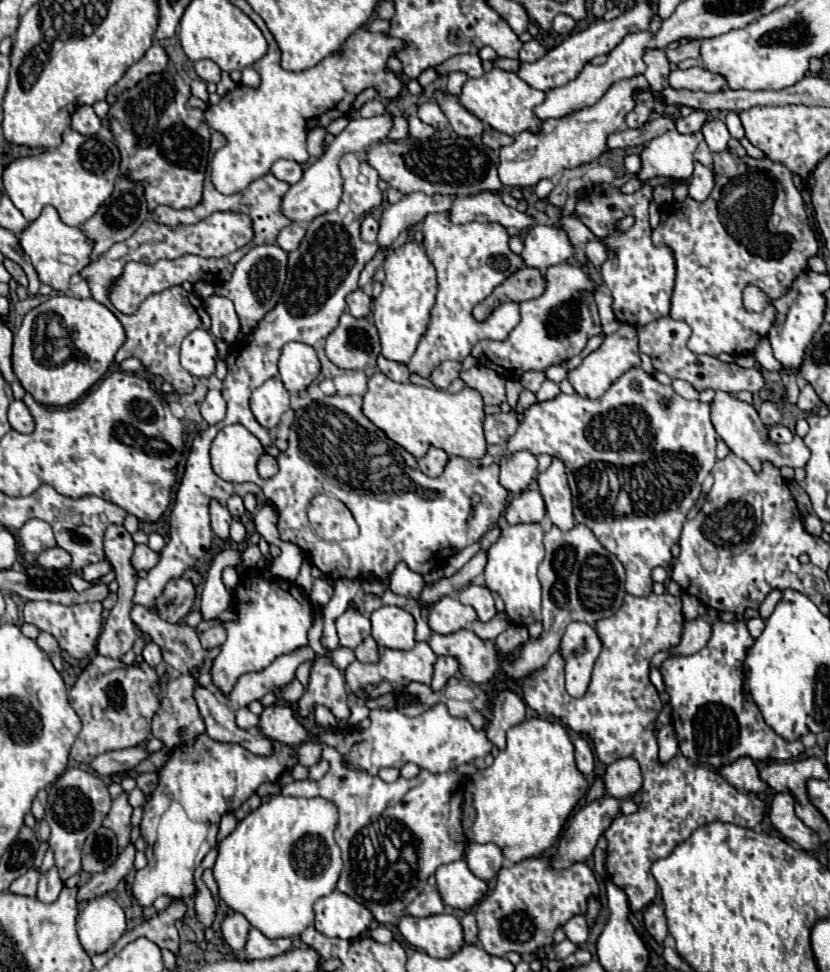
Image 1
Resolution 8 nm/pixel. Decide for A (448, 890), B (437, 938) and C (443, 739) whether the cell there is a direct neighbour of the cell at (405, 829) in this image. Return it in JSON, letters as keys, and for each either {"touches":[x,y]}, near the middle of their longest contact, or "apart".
{"A":{"touches":[448,863]},"B":{"touches":[399,918]},"C":{"touches":[346,763]}}

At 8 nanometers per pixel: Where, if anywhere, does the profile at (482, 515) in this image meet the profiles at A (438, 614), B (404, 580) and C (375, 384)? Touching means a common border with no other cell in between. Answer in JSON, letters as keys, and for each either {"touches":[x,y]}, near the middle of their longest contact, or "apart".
{"A":"apart","B":{"touches":[407,565]},"C":{"touches":[375,424]}}

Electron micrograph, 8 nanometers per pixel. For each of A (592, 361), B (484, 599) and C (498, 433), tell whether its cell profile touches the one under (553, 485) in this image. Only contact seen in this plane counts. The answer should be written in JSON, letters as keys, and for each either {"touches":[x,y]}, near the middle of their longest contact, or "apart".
{"A":"apart","B":"apart","C":"apart"}

